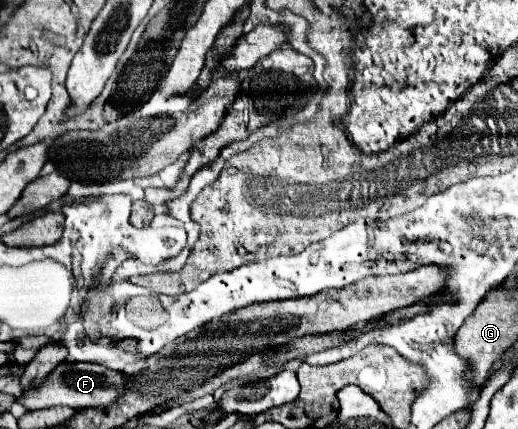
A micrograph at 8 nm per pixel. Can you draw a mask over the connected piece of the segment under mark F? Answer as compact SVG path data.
M62 362L44 382L44 386L36 390L28 390L26 396L20 396L18 402L26 410L42 410L42 408L54 408L54 406L70 406L74 410L78 408L106 408L106 404L114 404L122 392L126 392L126 374L114 372L110 368L102 368L100 364L90 362Z

